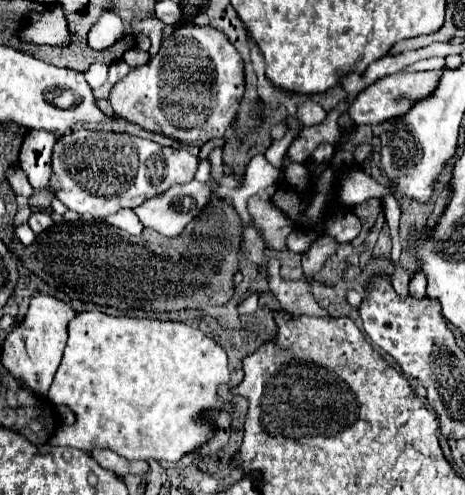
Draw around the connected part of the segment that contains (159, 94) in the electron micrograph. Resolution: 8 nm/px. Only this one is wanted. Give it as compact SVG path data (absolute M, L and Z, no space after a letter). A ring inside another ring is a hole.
M181 26L169 38L161 42L161 50L143 66L133 68L123 80L119 80L109 96L113 112L149 132L163 132L185 144L203 144L211 138L223 138L233 124L241 96L245 92L243 60L229 38L211 26Z

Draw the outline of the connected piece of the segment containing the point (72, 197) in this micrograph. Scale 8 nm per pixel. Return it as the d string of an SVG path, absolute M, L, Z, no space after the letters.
M73 130L53 148L51 190L69 208L91 218L105 218L121 208L133 208L165 192L169 186L195 178L199 158L187 150L165 148L157 142L117 132Z

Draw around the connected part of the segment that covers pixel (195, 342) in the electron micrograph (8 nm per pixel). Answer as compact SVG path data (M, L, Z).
M81 312L77 314L71 322L69 322L69 340L67 340L67 348L61 360L61 366L55 374L55 380L51 384L49 390L49 400L53 404L65 404L73 410L75 414L75 424L73 426L65 426L63 430L57 430L53 434L53 438L49 440L51 446L71 446L71 448L81 448L85 452L91 452L95 448L109 448L113 452L117 452L123 458L129 460L165 460L165 462L177 462L183 454L195 450L197 446L201 446L203 442L207 442L215 428L213 424L209 424L207 420L201 418L201 412L215 408L217 404L217 388L221 384L229 382L229 368L227 368L227 354L223 352L223 348L211 340L209 336L205 336L201 330L187 326L183 322L169 322L169 320L153 320L153 318L115 318L115 316L107 316L103 312Z

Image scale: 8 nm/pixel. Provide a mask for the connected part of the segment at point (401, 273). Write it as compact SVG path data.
M397 266L397 268L395 268L395 272L393 272L393 276L391 276L391 284L393 284L393 290L397 292L397 296L407 298L409 276L407 276L407 272L405 272L401 266Z

